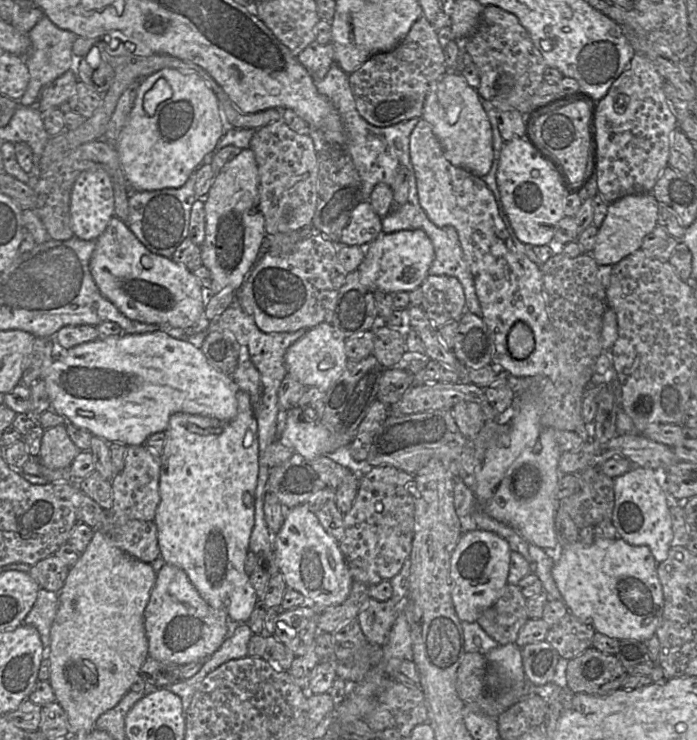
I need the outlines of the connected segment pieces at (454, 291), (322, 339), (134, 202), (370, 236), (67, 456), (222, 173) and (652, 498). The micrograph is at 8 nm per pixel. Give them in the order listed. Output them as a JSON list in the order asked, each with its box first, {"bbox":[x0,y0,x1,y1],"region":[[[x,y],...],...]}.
[{"bbox":[420,275,466,328],"region":[[[428,275],[420,285],[421,308],[435,328],[460,320],[466,311],[464,289],[459,280],[449,275]]]},{"bbox":[285,322,346,392],"region":[[[321,322],[295,341],[286,351],[285,366],[287,373],[306,388],[316,387],[327,392],[330,385],[341,375],[346,362],[346,338],[331,323]]]},{"bbox":[126,172,197,258],"region":[[[193,172],[186,183],[179,188],[134,191],[130,194],[126,224],[152,253],[171,258],[188,236],[191,209],[197,199],[194,190],[195,180],[196,174]]]},{"bbox":[338,201,382,247],"region":[[[369,201],[357,205],[343,229],[338,246],[367,247],[382,232],[382,218],[376,214]]]},{"bbox":[38,425,79,470],"region":[[[58,425],[45,430],[38,460],[52,470],[66,468],[79,455],[79,451],[70,439],[66,426]]]},{"bbox":[201,148,266,297],"region":[[[250,148],[227,163],[217,174],[204,198],[205,238],[201,247],[202,265],[211,273],[212,286],[205,297],[231,286],[236,292],[246,273],[258,262],[258,254],[266,237],[265,217],[260,210],[259,173],[254,152]]]},{"bbox":[612,468,673,563],"region":[[[632,468],[614,478],[614,492],[612,523],[619,537],[630,545],[648,546],[657,563],[665,561],[673,540],[670,499],[656,479],[654,470]]]}]

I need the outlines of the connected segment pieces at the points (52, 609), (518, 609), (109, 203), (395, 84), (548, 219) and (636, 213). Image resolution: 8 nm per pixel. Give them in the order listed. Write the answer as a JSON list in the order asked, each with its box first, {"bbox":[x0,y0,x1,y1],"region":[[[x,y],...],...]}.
[{"bbox":[23,587,59,658],"region":[[[40,587],[36,601],[23,621],[24,624],[32,625],[38,630],[43,645],[43,658],[49,657],[50,654],[50,633],[58,605],[59,592]]]},{"bbox":[477,583,529,645],"region":[[[508,583],[495,603],[481,613],[477,619],[478,624],[500,645],[515,643],[520,629],[529,619],[526,601],[519,587]]]},{"bbox":[70,170,114,240],"region":[[[104,170],[80,173],[70,198],[74,236],[82,240],[96,240],[114,216],[114,188],[109,174]]]},{"bbox":[349,15,446,127],"region":[[[422,15],[396,48],[370,56],[358,70],[350,74],[349,83],[361,117],[373,126],[388,127],[412,118],[422,118],[424,102],[432,84],[446,72],[444,48],[439,43],[437,30]]]},{"bbox":[496,138,565,246],"region":[[[522,138],[504,142],[496,182],[504,210],[517,238],[531,246],[550,244],[557,223],[565,216],[565,199],[556,171]]]},{"bbox":[591,193,660,265],"region":[[[652,193],[626,195],[609,204],[606,218],[599,228],[591,255],[599,265],[615,265],[641,249],[643,239],[658,225],[660,203]]]}]

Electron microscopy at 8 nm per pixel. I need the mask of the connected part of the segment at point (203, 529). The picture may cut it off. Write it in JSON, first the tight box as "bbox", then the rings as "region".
{"bbox":[154,392,259,624],"region":[[[237,392],[237,404],[237,414],[230,421],[186,413],[175,413],[170,417],[167,441],[160,457],[160,502],[154,519],[160,557],[165,563],[185,571],[200,596],[211,607],[225,607],[232,624],[246,623],[258,600],[244,568],[255,521],[259,473],[258,428],[247,392]]]}

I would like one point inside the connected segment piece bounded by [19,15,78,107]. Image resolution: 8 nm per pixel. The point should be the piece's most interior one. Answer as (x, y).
(51, 56)

